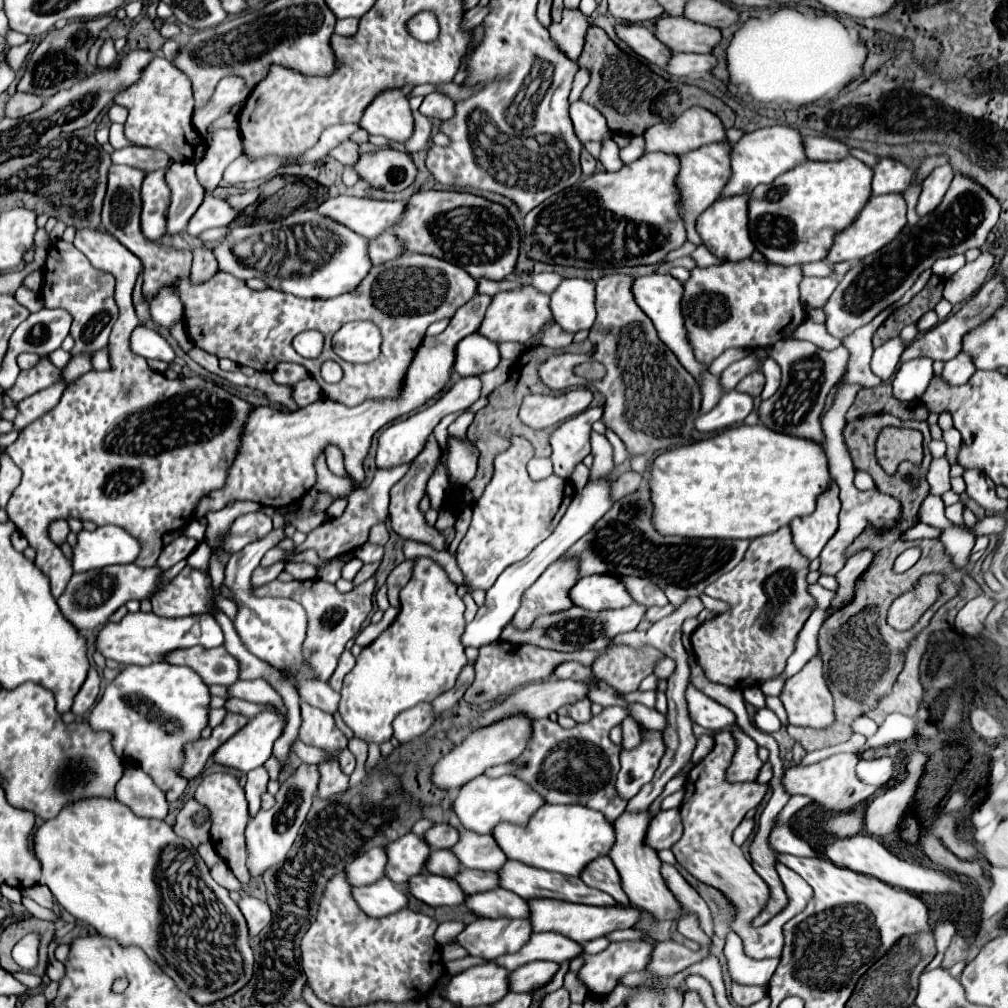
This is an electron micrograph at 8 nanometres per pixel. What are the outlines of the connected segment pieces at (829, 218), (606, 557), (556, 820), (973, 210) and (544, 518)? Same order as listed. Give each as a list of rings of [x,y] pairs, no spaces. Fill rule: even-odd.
[[[846,156],[836,162],[802,162],[774,184],[760,184],[748,196],[748,230],[756,250],[778,266],[826,258],[834,234],[850,226],[870,198],[870,166]]]
[[[642,484],[634,494],[614,502],[594,528],[566,550],[564,556],[578,560],[580,576],[646,576],[658,584],[670,604],[678,608],[684,598],[700,596],[708,584],[730,572],[744,558],[750,540],[682,540],[676,536],[660,536],[650,524],[648,496],[648,486]]]
[[[570,804],[570,806],[540,806],[528,820],[526,826],[512,822],[502,822],[492,832],[494,840],[508,856],[508,860],[518,860],[522,864],[542,868],[548,872],[558,872],[564,876],[580,876],[582,868],[598,856],[606,856],[614,844],[612,824],[596,810]]]
[[[958,172],[936,210],[932,210],[928,216],[922,216],[916,226],[906,224],[906,228],[902,228],[902,232],[882,250],[852,264],[824,306],[828,332],[836,338],[850,336],[856,328],[868,324],[884,308],[898,302],[904,292],[912,288],[918,274],[922,274],[926,268],[932,268],[938,258],[980,248],[986,242],[988,232],[998,222],[998,214],[998,200],[982,184]]]
[[[512,438],[512,446],[494,460],[494,478],[480,496],[480,502],[474,504],[470,528],[456,550],[458,568],[470,589],[487,591],[510,564],[526,558],[554,532],[574,498],[574,488],[568,480],[558,480],[552,474],[546,480],[534,482],[528,476],[526,463],[532,455],[534,449],[529,441]]]

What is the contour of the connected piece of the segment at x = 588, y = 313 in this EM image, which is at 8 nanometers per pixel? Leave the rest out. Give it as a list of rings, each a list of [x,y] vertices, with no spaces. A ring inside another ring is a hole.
[[[566,278],[550,294],[550,310],[556,322],[570,332],[590,328],[594,324],[594,282],[582,278]]]

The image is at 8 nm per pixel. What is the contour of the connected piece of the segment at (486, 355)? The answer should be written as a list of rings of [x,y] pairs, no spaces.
[[[470,334],[462,338],[456,346],[454,372],[460,376],[476,376],[488,370],[494,370],[500,362],[498,344],[486,340],[484,336]]]

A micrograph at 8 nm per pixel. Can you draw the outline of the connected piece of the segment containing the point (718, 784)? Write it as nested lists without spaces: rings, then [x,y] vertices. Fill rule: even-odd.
[[[728,730],[716,734],[714,750],[698,764],[702,770],[694,770],[686,780],[686,798],[680,808],[684,834],[682,838],[670,848],[678,860],[678,864],[688,870],[696,880],[704,882],[706,886],[716,888],[722,892],[728,902],[734,906],[736,916],[730,924],[730,930],[736,932],[744,942],[744,954],[762,960],[762,958],[780,958],[784,936],[760,936],[760,932],[752,926],[752,920],[762,912],[770,898],[768,884],[756,874],[752,864],[744,858],[742,848],[732,844],[734,828],[744,820],[746,812],[756,808],[764,794],[770,790],[768,784],[758,782],[744,782],[744,784],[730,784],[726,782],[726,768],[734,756],[736,742]]]

